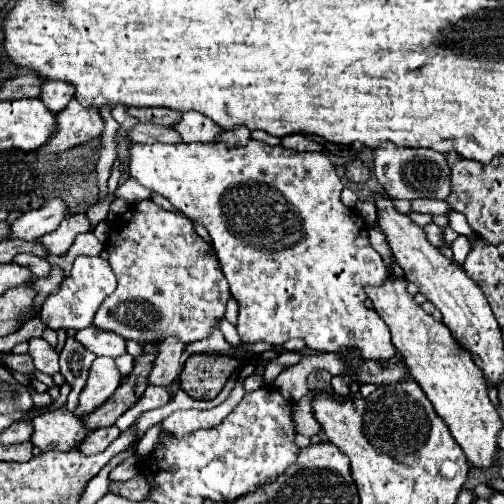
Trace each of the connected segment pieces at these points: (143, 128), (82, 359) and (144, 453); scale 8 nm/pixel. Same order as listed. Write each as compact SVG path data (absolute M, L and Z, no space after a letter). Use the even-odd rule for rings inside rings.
M137 124L125 136L131 142L145 142L145 144L151 144L151 142L177 144L177 142L183 142L181 136L173 128L165 128L165 126L159 126L159 124Z
M67 330L67 340L65 340L65 346L61 350L61 374L65 376L67 384L71 384L71 394L67 398L67 404L65 408L69 412L75 412L73 408L77 408L77 400L79 400L79 392L81 388L85 386L85 380L89 376L89 368L93 364L93 360L97 358L93 352L89 352L87 348L83 348L77 340L75 340L75 332L77 330Z
M161 422L155 424L149 428L145 435L141 438L140 442L137 445L135 455L138 458L147 457L150 455L161 429Z

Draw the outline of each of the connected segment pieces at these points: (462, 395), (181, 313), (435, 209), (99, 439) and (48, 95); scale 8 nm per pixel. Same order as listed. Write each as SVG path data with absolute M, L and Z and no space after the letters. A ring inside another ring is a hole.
M403 278L387 280L381 288L369 288L369 298L373 300L377 314L389 326L391 340L403 354L409 374L415 378L415 382L419 382L435 406L435 412L449 426L469 464L477 468L491 468L497 458L499 432L503 424L495 412L495 406L487 398L485 380L481 380L481 372L477 372L477 366L473 360L469 360L469 354L461 352L461 348L453 344L453 336L449 336L449 328L445 328L445 324L433 316L427 316L419 304L413 302L413 296L405 290Z
M151 200L137 202L113 224L109 242L105 246L109 254L109 266L119 272L119 288L111 294L111 302L105 302L105 322L97 320L97 328L117 332L125 340L135 342L159 342L169 336L179 338L185 344L203 340L213 334L217 322L225 314L225 304L231 296L229 284L221 272L221 264L213 252L211 242L203 240L189 218L181 212L167 212Z
M411 200L411 208L415 212L423 212L423 214L445 214L449 212L449 204L443 200Z
M109 426L109 428L99 428L99 430L93 430L87 434L87 438L79 444L79 452L85 454L85 456L91 456L91 454L99 454L103 452L115 438L119 436L119 430L115 426Z
M47 80L47 82L41 84L39 100L53 114L61 112L69 104L71 98L73 98L73 88L69 88L69 84L61 84L61 82L53 82L53 80Z

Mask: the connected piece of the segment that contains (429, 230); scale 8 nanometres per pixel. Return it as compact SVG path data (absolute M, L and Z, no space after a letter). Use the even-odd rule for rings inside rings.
M427 224L427 226L423 226L423 230L427 234L429 244L433 244L433 246L441 246L443 244L443 232L441 232L441 228L437 224Z

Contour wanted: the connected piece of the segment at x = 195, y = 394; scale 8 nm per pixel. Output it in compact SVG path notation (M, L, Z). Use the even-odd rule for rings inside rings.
M191 354L183 366L183 372L179 376L181 388L195 400L213 400L225 386L225 382L231 378L231 374L241 366L245 366L245 360L223 356L223 354Z

